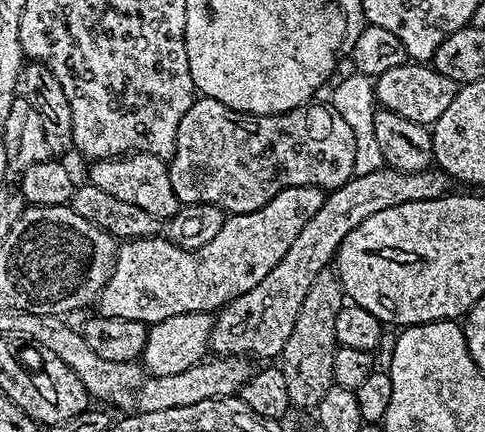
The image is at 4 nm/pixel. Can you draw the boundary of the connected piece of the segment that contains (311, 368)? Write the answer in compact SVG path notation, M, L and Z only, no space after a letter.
M326 269L314 277L306 301L302 301L302 310L298 312L298 321L294 321L294 330L290 341L286 341L282 356L282 368L286 377L286 388L293 408L311 412L319 407L326 393L335 384L334 359L338 344L334 325L338 313L346 305L344 287L335 270Z

